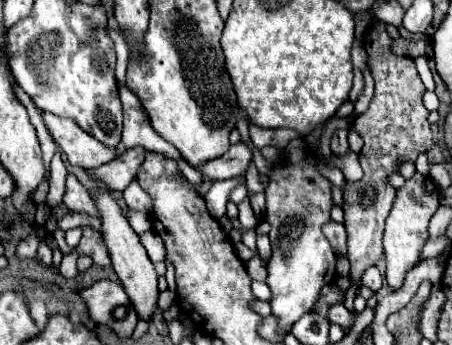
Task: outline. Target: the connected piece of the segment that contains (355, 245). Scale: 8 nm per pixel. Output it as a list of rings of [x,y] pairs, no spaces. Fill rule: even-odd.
[[[374,21],[366,35],[366,53],[368,53],[368,69],[376,81],[374,97],[370,107],[358,115],[352,127],[362,135],[364,147],[360,151],[360,165],[364,169],[364,177],[358,183],[344,185],[344,227],[346,227],[346,243],[348,243],[348,261],[350,261],[350,279],[360,287],[362,273],[376,265],[382,255],[382,231],[388,211],[392,207],[392,199],[396,189],[388,185],[388,177],[396,173],[398,159],[414,161],[420,151],[430,151],[432,131],[428,123],[428,109],[422,103],[424,83],[416,71],[416,65],[410,57],[398,57],[390,49],[390,35],[384,29],[382,21]]]

